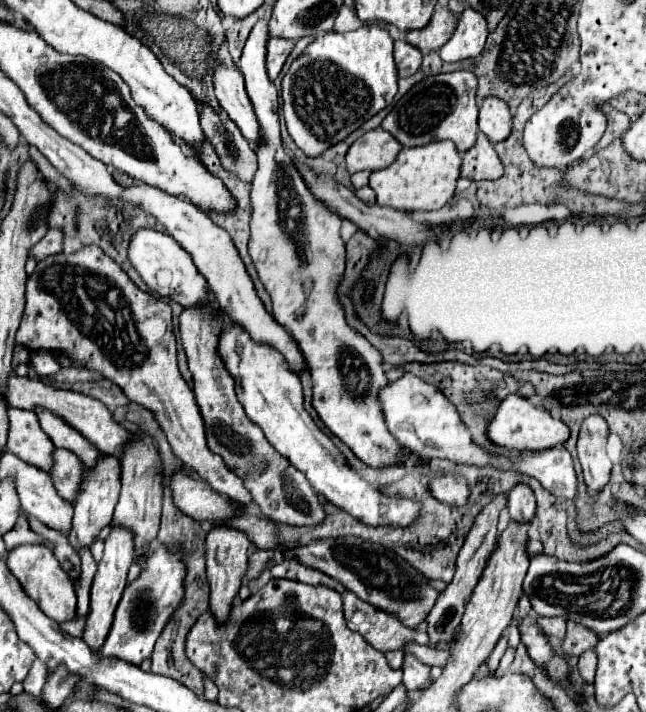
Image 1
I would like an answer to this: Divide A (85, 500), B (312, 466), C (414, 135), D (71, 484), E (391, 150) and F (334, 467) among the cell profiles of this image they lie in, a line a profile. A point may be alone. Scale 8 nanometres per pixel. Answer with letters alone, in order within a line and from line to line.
A
B F
C
D
E

